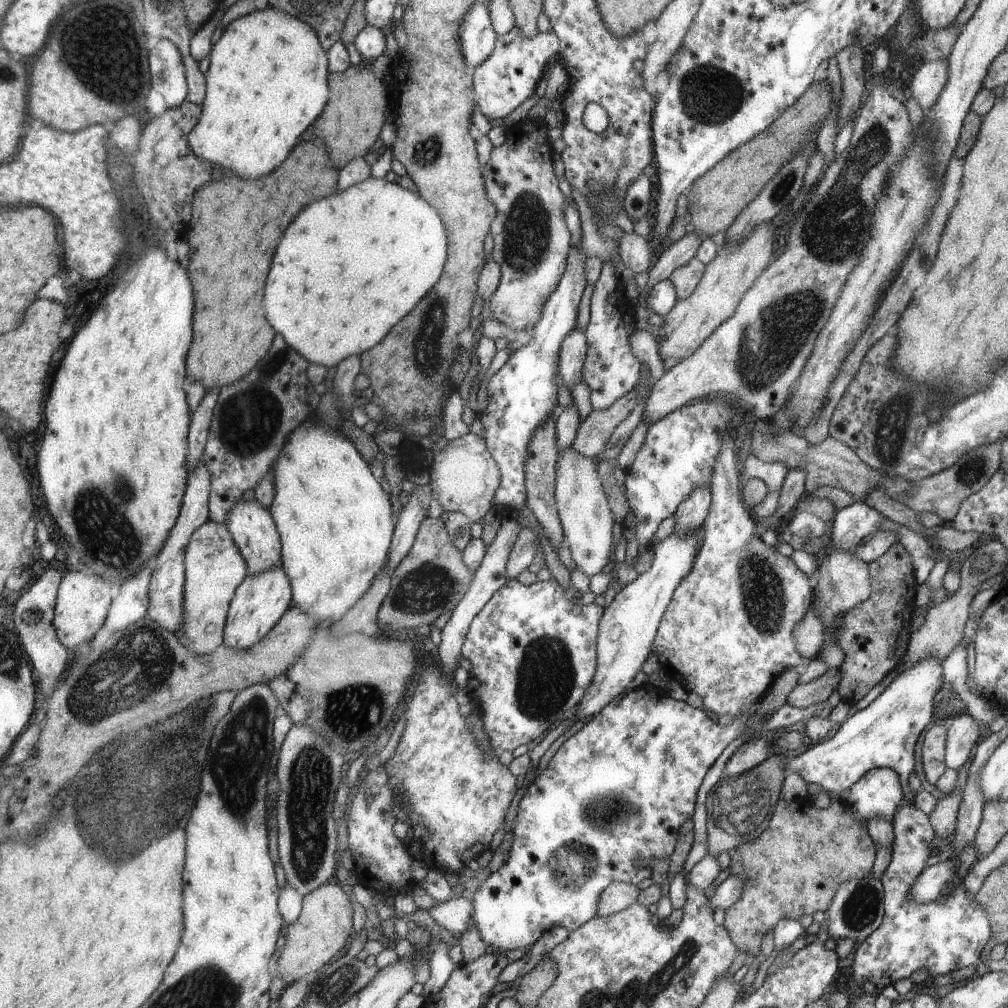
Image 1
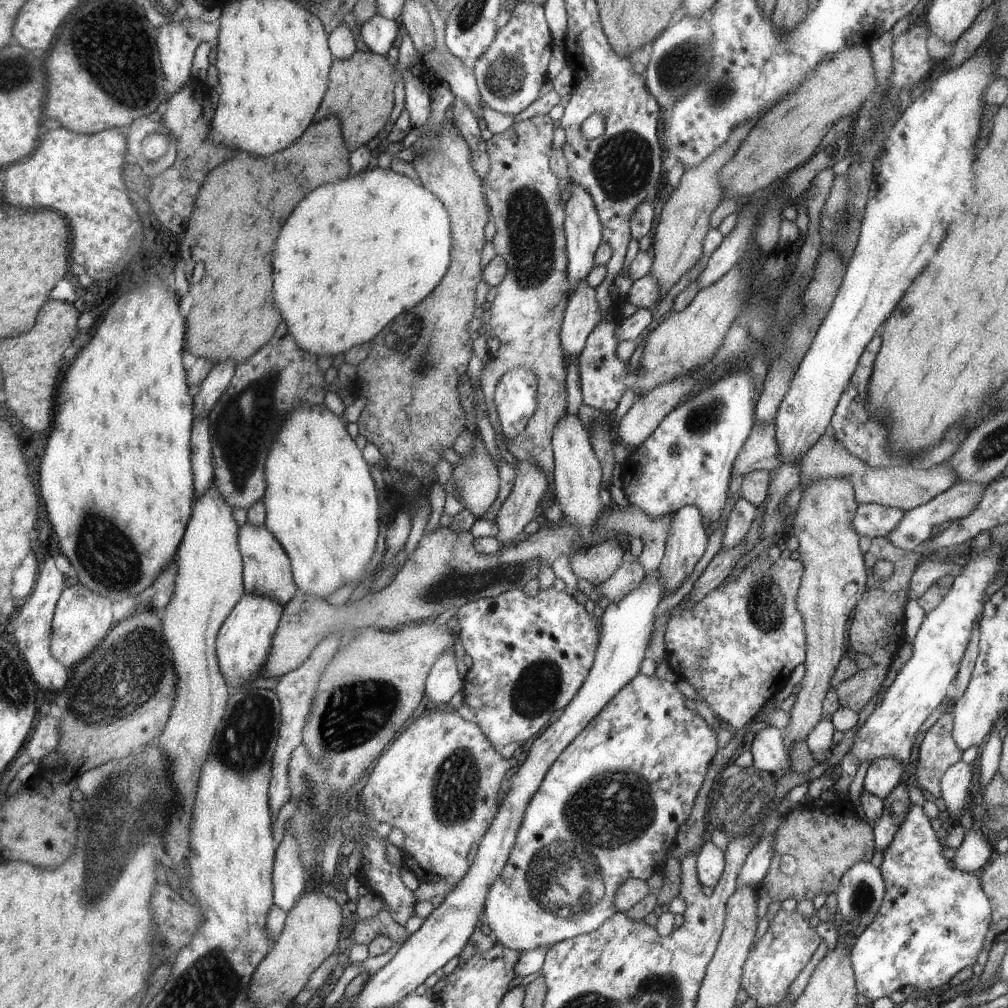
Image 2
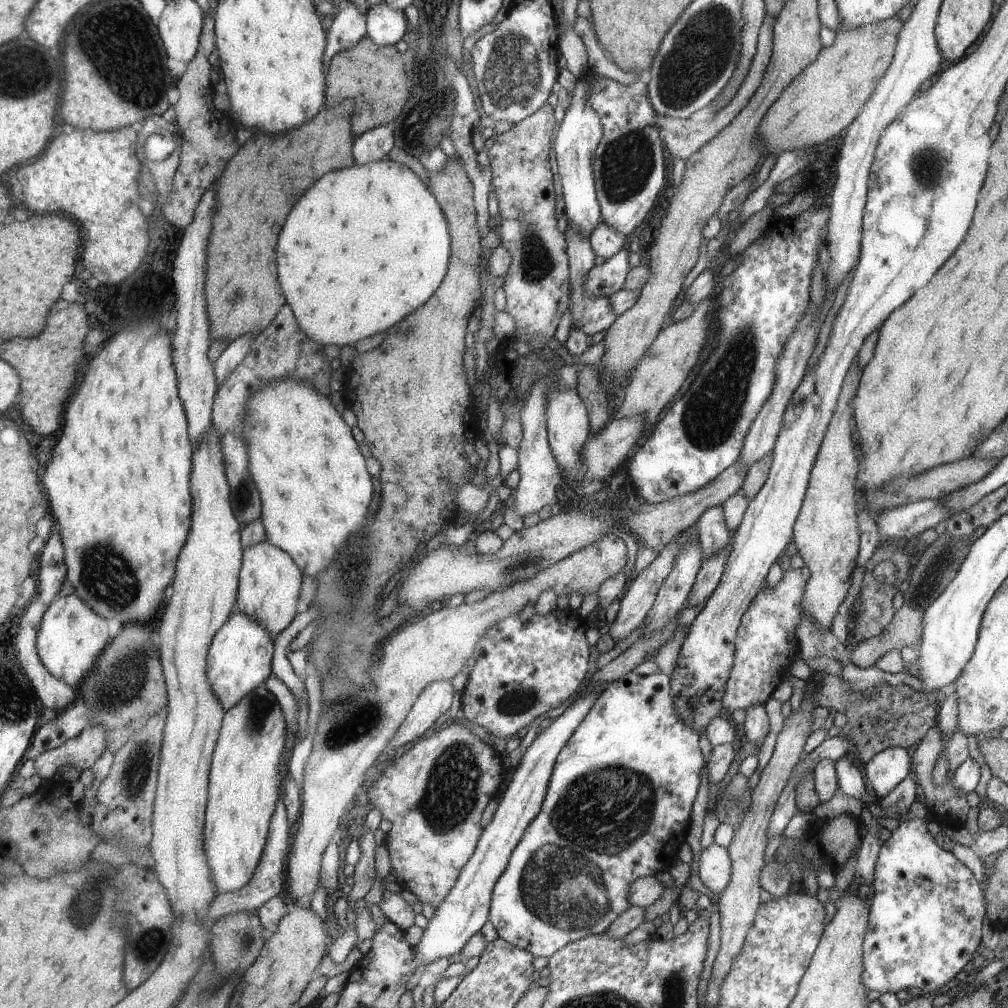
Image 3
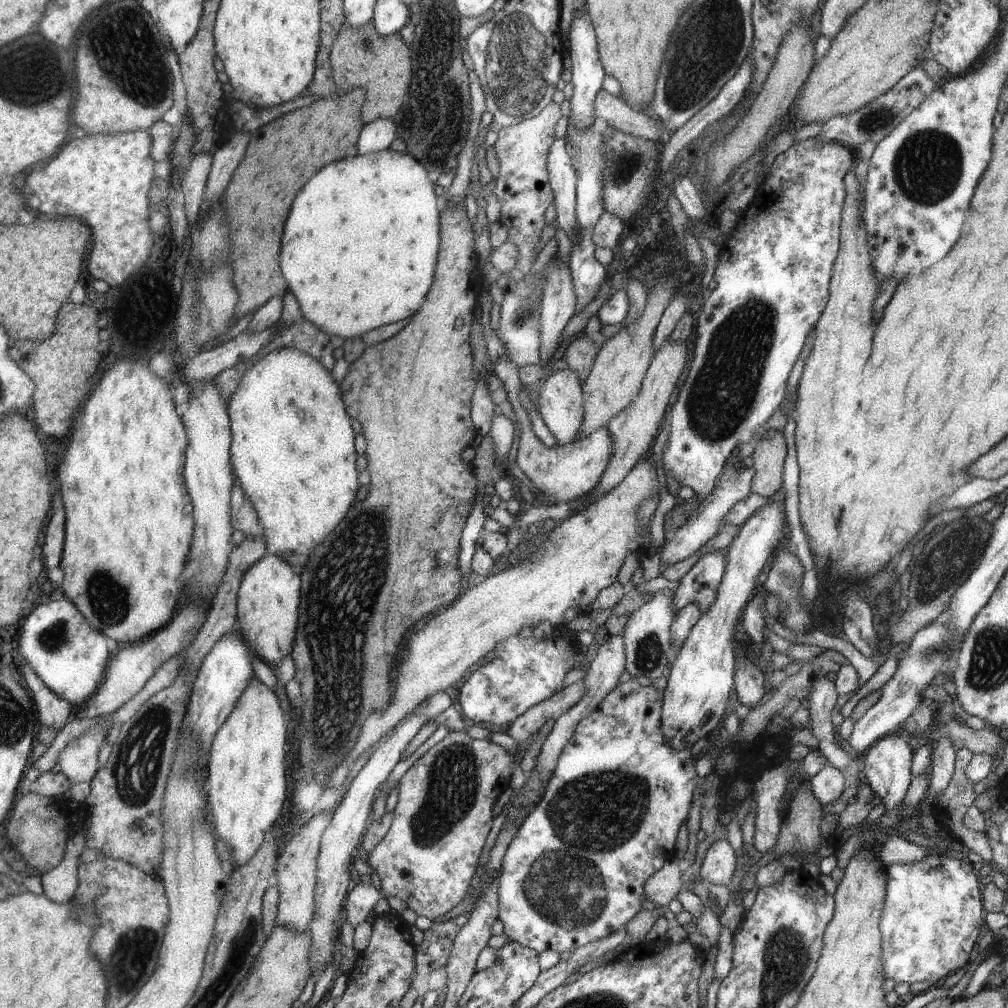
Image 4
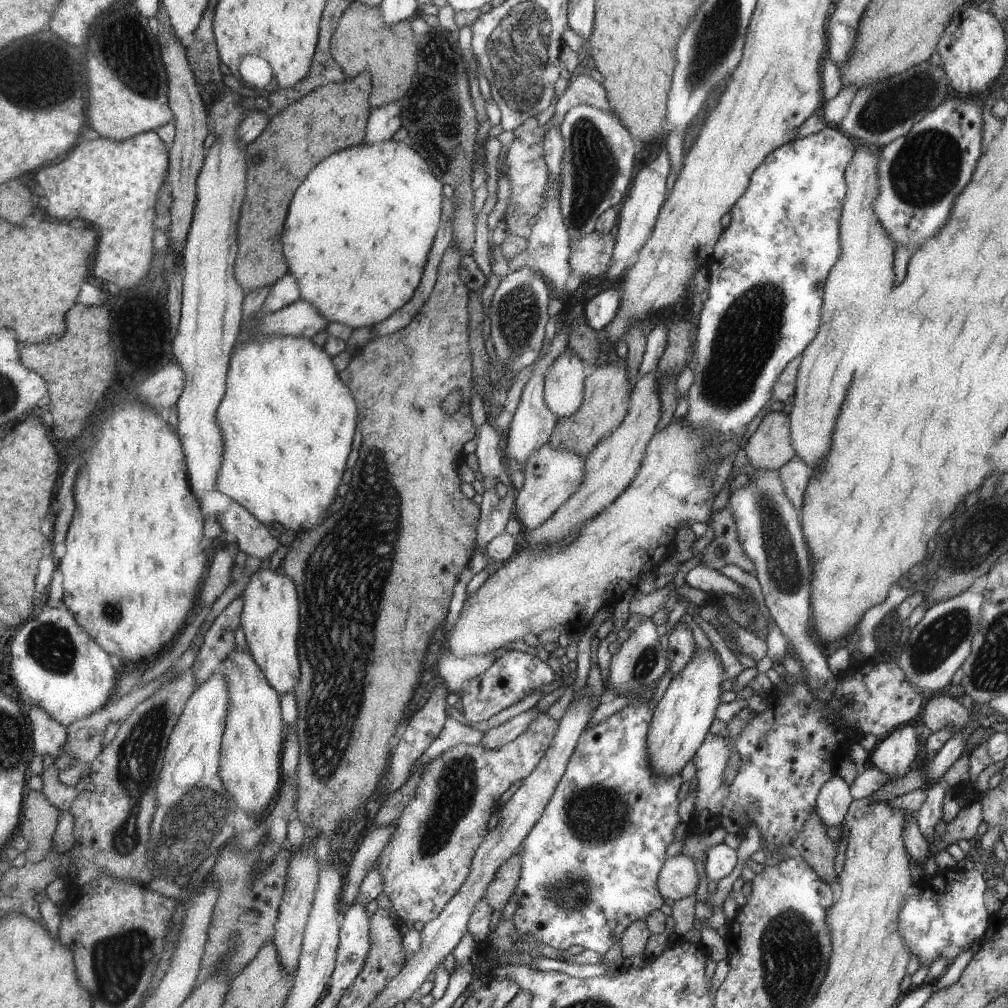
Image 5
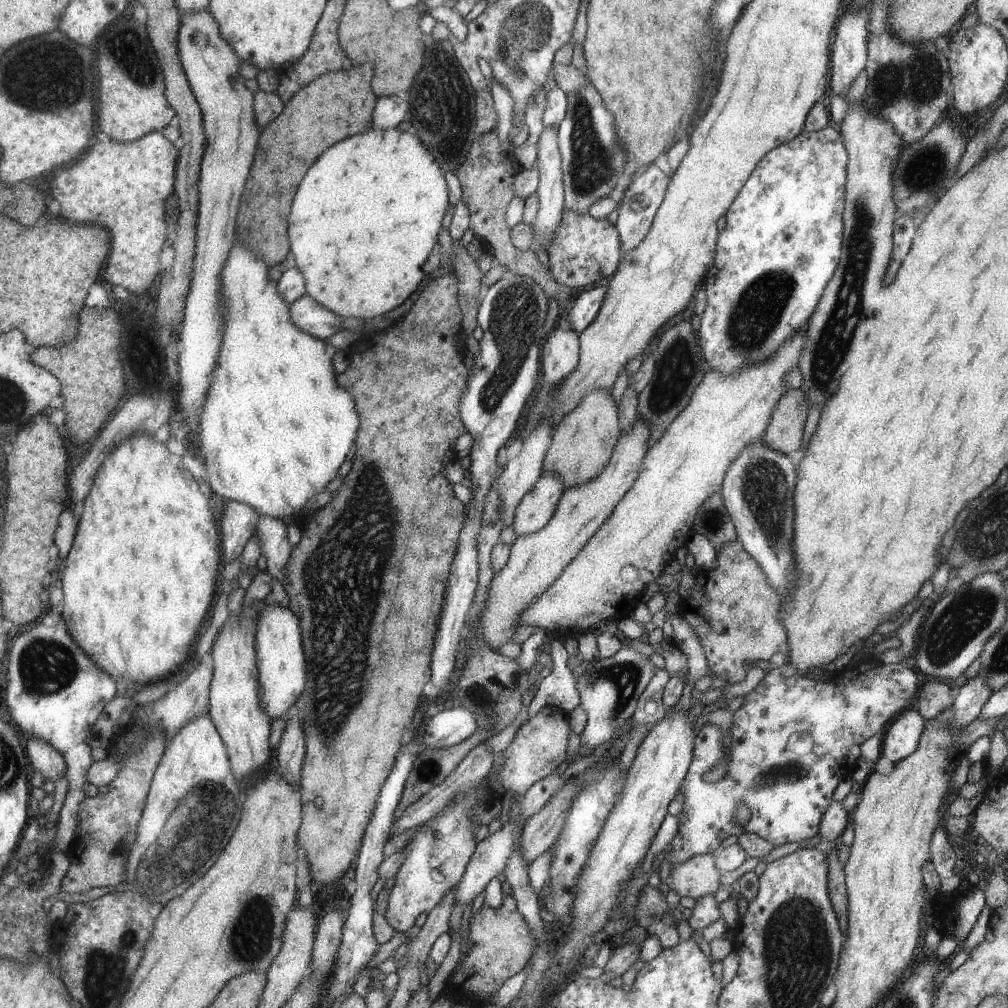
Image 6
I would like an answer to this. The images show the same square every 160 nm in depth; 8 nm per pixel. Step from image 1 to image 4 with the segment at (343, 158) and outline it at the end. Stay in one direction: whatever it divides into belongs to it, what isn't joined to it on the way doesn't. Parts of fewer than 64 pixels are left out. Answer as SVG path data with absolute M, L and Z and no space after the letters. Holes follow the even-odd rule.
M371 21L358 27L344 22L335 35L329 57L336 92L361 87L367 93L362 108L363 125L375 119L391 118L399 110L406 96L407 84L410 84L409 78L413 78L413 61L409 60L409 48L398 32L383 36L374 29Z

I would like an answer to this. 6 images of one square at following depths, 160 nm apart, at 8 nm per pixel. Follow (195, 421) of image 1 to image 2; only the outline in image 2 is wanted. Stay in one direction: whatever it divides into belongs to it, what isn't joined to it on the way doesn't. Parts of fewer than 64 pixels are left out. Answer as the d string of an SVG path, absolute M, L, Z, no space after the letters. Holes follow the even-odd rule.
M227 359L216 364L209 376L202 382L201 390L194 401L195 417L209 415L219 399L229 390L236 371L236 360Z

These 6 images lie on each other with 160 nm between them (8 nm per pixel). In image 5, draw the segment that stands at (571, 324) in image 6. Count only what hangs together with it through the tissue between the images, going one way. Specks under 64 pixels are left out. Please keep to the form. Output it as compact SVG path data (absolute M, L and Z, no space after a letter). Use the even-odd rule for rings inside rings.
M607 288L594 295L584 304L586 323L595 332L601 331L608 322L611 322L620 298L621 291L617 288Z

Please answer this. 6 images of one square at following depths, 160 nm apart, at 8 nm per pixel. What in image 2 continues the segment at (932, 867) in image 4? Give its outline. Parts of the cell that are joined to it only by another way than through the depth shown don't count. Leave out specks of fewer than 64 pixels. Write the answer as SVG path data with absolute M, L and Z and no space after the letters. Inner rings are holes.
M910 804L899 828L897 828L893 835L892 841L882 850L881 863L878 869L884 882L884 895L872 921L856 933L855 944L853 944L850 950L850 961L854 969L854 983L858 987L859 994L865 996L865 998L869 998L871 1002L881 997L888 997L895 990L901 991L907 984L916 987L919 992L943 986L947 980L953 978L956 972L975 964L979 948L982 947L981 942L985 942L985 932L990 928L989 916L993 915L991 908L989 908L988 896L985 896L982 884L979 884L979 880L977 880L977 874L957 870L952 864L951 859L945 860L941 856L941 846L939 846L939 843L937 842L937 838L935 838L935 832L929 826L929 818L923 814L921 807Z

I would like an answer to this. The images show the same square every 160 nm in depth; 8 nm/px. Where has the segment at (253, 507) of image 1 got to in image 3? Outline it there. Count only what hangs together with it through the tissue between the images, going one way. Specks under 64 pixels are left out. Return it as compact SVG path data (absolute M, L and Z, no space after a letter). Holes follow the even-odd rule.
M267 540L247 547L244 550L238 602L235 606L242 613L247 613L247 616L257 618L269 630L274 642L274 638L289 627L300 612L297 604L302 577L302 569L294 563L294 559Z

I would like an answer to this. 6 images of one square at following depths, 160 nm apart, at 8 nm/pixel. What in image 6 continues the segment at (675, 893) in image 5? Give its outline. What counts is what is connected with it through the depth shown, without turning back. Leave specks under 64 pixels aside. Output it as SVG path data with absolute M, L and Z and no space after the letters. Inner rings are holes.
M715 854L692 856L681 864L671 866L664 889L672 889L679 896L697 900L705 895L714 895L722 873L714 863Z

